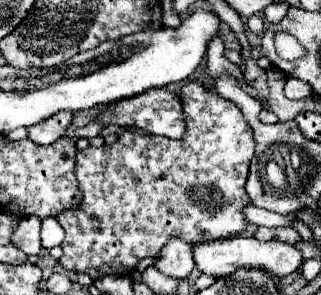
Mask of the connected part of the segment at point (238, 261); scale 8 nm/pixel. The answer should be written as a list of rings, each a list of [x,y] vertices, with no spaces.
[[[235,237],[235,239],[227,239],[227,241],[195,243],[195,245],[191,245],[191,253],[193,253],[195,267],[201,273],[213,275],[213,277],[229,275],[237,267],[261,267],[261,269],[269,269],[275,277],[287,277],[293,271],[297,271],[303,263],[297,247],[291,247],[291,245],[285,245],[285,243],[279,243],[279,241],[263,243],[255,237]]]

